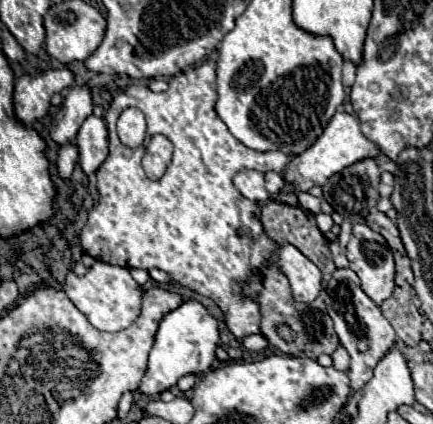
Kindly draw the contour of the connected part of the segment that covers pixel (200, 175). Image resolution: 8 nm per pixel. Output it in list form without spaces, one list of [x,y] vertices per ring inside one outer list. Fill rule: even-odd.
[[[204,61],[202,65],[188,69],[188,71],[180,73],[178,77],[172,77],[172,85],[164,93],[154,93],[148,87],[140,87],[140,85],[112,89],[112,103],[104,115],[106,127],[110,131],[110,155],[96,173],[96,189],[100,193],[100,199],[98,199],[98,205],[88,213],[88,221],[80,233],[80,245],[82,245],[82,253],[86,253],[102,263],[108,263],[108,265],[120,265],[120,267],[128,267],[128,269],[140,267],[146,271],[162,269],[162,271],[170,273],[174,279],[178,279],[188,289],[192,289],[204,297],[210,297],[224,313],[226,325],[232,331],[232,335],[242,341],[248,335],[260,333],[260,321],[262,321],[260,305],[258,305],[256,297],[246,297],[242,293],[244,285],[252,275],[262,275],[266,271],[266,267],[274,265],[272,263],[274,255],[278,257],[278,267],[290,281],[294,299],[298,299],[302,303],[312,303],[318,297],[322,273],[296,247],[292,247],[288,243],[278,245],[274,239],[270,239],[270,235],[264,233],[262,221],[256,217],[256,209],[258,209],[256,203],[242,197],[232,183],[234,175],[242,169],[256,169],[262,173],[266,173],[266,171],[282,173],[288,165],[288,157],[282,155],[280,151],[258,153],[258,151],[250,151],[248,147],[244,147],[238,139],[234,139],[234,135],[228,131],[228,127],[216,115],[216,111],[212,107],[214,99],[216,99],[216,65],[214,65],[214,61]],[[130,105],[144,111],[144,117],[146,117],[146,139],[138,149],[128,149],[116,135],[118,113]],[[156,133],[160,133],[172,141],[174,155],[172,155],[172,161],[170,161],[166,173],[158,181],[152,181],[146,177],[140,161],[142,161],[142,155],[144,155],[149,139]]]

